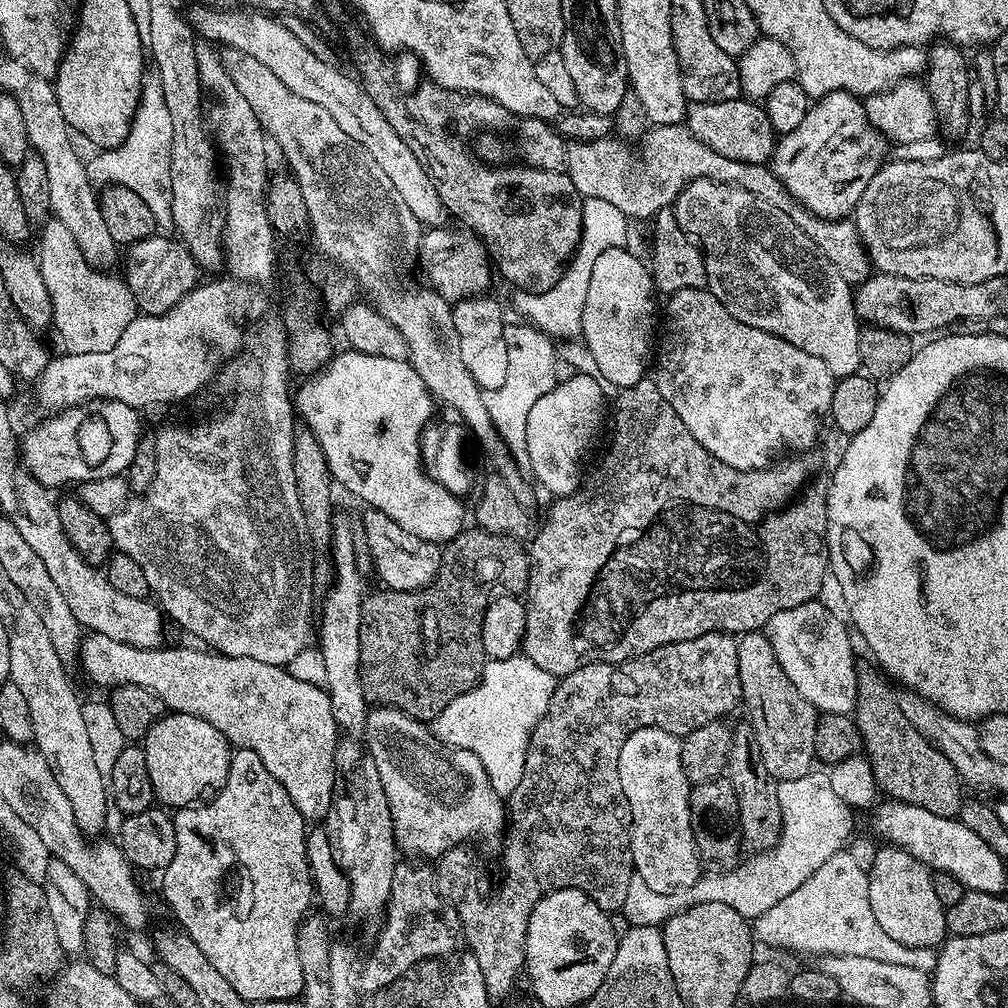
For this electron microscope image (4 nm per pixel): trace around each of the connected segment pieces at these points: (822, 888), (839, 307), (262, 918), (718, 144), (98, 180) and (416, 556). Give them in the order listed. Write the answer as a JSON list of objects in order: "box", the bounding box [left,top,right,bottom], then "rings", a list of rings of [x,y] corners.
[{"box":[754,851,936,973],"rings":[[[851,851],[835,852],[798,890],[770,906],[766,914],[755,917],[754,936],[776,948],[794,948],[798,952],[813,952],[816,958],[826,956],[857,956],[878,958],[878,962],[894,962],[894,966],[914,966],[931,973],[936,965],[936,948],[911,948],[894,942],[874,919],[870,910],[868,874],[854,862]]]},{"box":[674,180,862,377],"rings":[[[692,180],[676,195],[674,220],[689,237],[698,241],[704,261],[704,269],[706,270],[706,278],[708,279],[706,287],[708,291],[714,294],[714,298],[718,298],[718,302],[722,302],[722,306],[726,306],[726,310],[730,310],[730,314],[734,314],[734,318],[738,318],[738,322],[746,322],[746,326],[766,330],[766,334],[774,334],[778,338],[790,342],[790,346],[798,346],[798,350],[806,350],[806,354],[814,354],[814,358],[822,358],[822,362],[826,362],[826,366],[832,372],[833,377],[857,375],[858,369],[861,367],[862,321],[856,314],[853,285],[849,284],[848,279],[837,270],[834,262],[830,262],[830,258],[823,256],[818,250],[818,246],[810,238],[806,238],[806,234],[802,234],[802,230],[798,230],[798,226],[794,226],[794,222],[790,222],[790,218],[786,214],[782,214],[782,210],[778,210],[778,206],[774,206],[770,202],[750,194],[750,190],[742,190],[738,186],[726,186],[709,180]]]},{"box":[162,748,314,1002],"rings":[[[236,748],[230,758],[230,770],[226,774],[226,782],[223,786],[207,802],[179,809],[172,816],[172,821],[176,835],[176,849],[174,850],[174,858],[170,858],[170,866],[163,868],[162,877],[164,876],[164,900],[168,903],[169,910],[176,915],[179,927],[185,935],[191,938],[194,946],[198,946],[198,950],[202,950],[202,954],[206,954],[206,958],[210,958],[214,970],[218,970],[218,974],[222,974],[222,978],[226,978],[226,982],[230,982],[230,986],[234,986],[234,990],[238,990],[238,994],[244,1000],[251,1002],[254,1000],[297,999],[302,990],[302,966],[298,963],[296,931],[301,920],[309,911],[308,903],[313,903],[314,889],[312,874],[308,871],[306,821],[304,815],[298,810],[298,806],[294,806],[294,802],[290,802],[290,794],[286,794],[286,790],[280,785],[278,778],[274,778],[274,774],[270,774],[270,770],[266,770],[262,758],[258,758],[258,754],[254,754],[254,750]]]},{"box":[686,98,778,164],"rings":[[[747,98],[705,104],[693,103],[688,109],[686,127],[692,131],[694,138],[698,138],[698,142],[706,142],[710,150],[723,154],[726,158],[738,158],[738,162],[768,164],[778,139],[763,106]]]},{"box":[87,71,175,232],"rings":[[[151,71],[141,84],[140,104],[132,117],[131,130],[118,147],[99,151],[92,160],[87,161],[87,174],[96,186],[111,186],[118,184],[133,190],[134,194],[146,203],[154,216],[157,229],[168,232],[175,224],[173,222],[173,179],[170,178],[170,152],[173,150],[173,127],[171,125],[170,110],[166,107],[166,100],[162,93],[161,79]]]},{"box":[364,508,441,592],"rings":[[[368,508],[365,513],[364,540],[368,543],[372,564],[384,583],[381,585],[394,592],[409,592],[430,584],[436,577],[436,571],[440,569],[441,545],[431,544],[429,540],[423,540],[402,530],[398,522],[386,518],[386,514],[382,514],[377,508]]]}]

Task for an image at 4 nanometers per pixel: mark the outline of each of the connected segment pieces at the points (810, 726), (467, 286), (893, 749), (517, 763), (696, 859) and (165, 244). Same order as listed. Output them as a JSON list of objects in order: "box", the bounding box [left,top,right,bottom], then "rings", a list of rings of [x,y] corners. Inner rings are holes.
[{"box":[736,631,818,782],"rings":[[[763,631],[739,633],[736,645],[738,646],[740,695],[743,707],[748,707],[748,712],[752,715],[750,723],[756,735],[758,750],[762,754],[762,762],[766,766],[766,770],[770,770],[770,774],[778,782],[790,778],[802,778],[802,774],[813,771],[816,760],[816,751],[814,750],[814,730],[818,719],[816,707],[810,702],[806,702],[806,698],[802,698],[802,694],[794,686],[794,682],[790,682],[790,678],[786,678],[786,674],[774,654],[774,646],[770,646],[767,635]]]},{"box":[418,226,494,302],"rings":[[[446,226],[428,228],[420,237],[418,257],[420,256],[420,264],[424,267],[424,272],[428,275],[429,282],[432,283],[429,285],[449,302],[487,293],[489,291],[488,283],[492,280],[492,272],[494,276],[494,268],[490,263],[490,255],[484,241],[475,232],[467,230],[450,232],[447,228]]]},{"box":[854,663,966,817],"rings":[[[867,663],[856,665],[858,690],[854,719],[860,731],[863,755],[868,757],[874,770],[877,789],[888,795],[885,797],[910,806],[922,806],[922,810],[930,810],[930,814],[959,817],[966,793],[958,770],[950,766],[950,758],[946,758],[942,750],[935,748],[929,740],[922,738],[922,734],[918,734],[918,730],[914,730],[914,726],[910,726],[910,721],[898,707],[897,689],[875,663]]]},{"box":[436,654,557,790],"rings":[[[523,654],[488,660],[480,673],[480,681],[466,694],[454,698],[454,702],[436,716],[436,739],[450,748],[470,750],[488,771],[493,788],[510,790],[522,782],[532,731],[546,714],[557,683],[557,677]]]},{"box":[618,728,702,892],"rings":[[[639,728],[630,734],[630,738],[626,738],[622,754],[618,754],[618,778],[632,815],[632,866],[635,875],[640,876],[646,886],[659,892],[677,892],[689,888],[702,875],[700,855],[696,853],[690,822],[690,794],[693,785],[689,784],[682,766],[680,742],[681,737],[667,728]]]},{"box":[122,234,198,316],"rings":[[[153,234],[142,238],[140,242],[127,245],[128,257],[124,260],[124,272],[122,279],[128,285],[130,294],[134,298],[137,309],[146,316],[161,316],[166,310],[170,310],[186,295],[196,287],[198,283],[198,265],[194,257],[188,253],[187,248],[179,239],[168,234]]]}]

